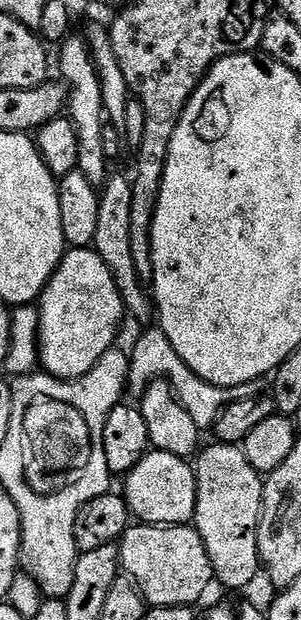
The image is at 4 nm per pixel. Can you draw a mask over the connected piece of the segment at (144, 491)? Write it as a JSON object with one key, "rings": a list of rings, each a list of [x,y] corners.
{"rings":[[[151,449],[125,476],[124,498],[130,514],[139,524],[156,527],[180,527],[189,524],[196,513],[196,477],[194,467],[179,456]]]}

